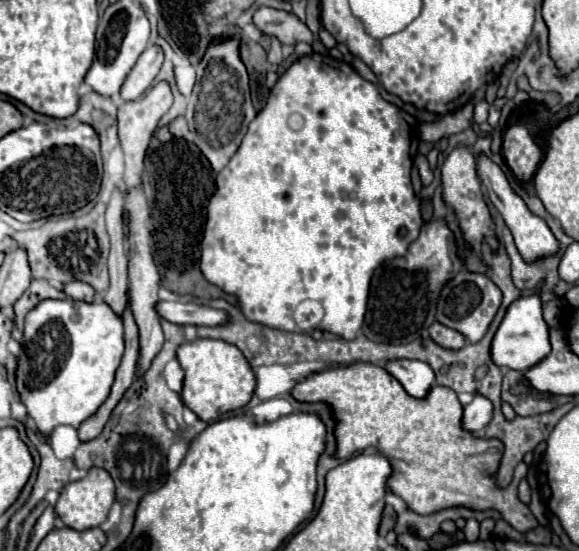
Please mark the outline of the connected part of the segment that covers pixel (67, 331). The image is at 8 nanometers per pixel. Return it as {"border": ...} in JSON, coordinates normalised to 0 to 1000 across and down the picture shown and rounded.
{"border":[[[76,544],[55,566],[48,566],[41,584],[41,632],[31,646],[28,704],[35,726],[59,759],[69,788],[86,788],[104,770],[138,773],[155,759],[169,737],[187,722],[190,701],[197,693],[200,668],[207,664],[214,642],[214,592],[211,577],[193,566],[183,548],[131,548],[131,544]]]}

